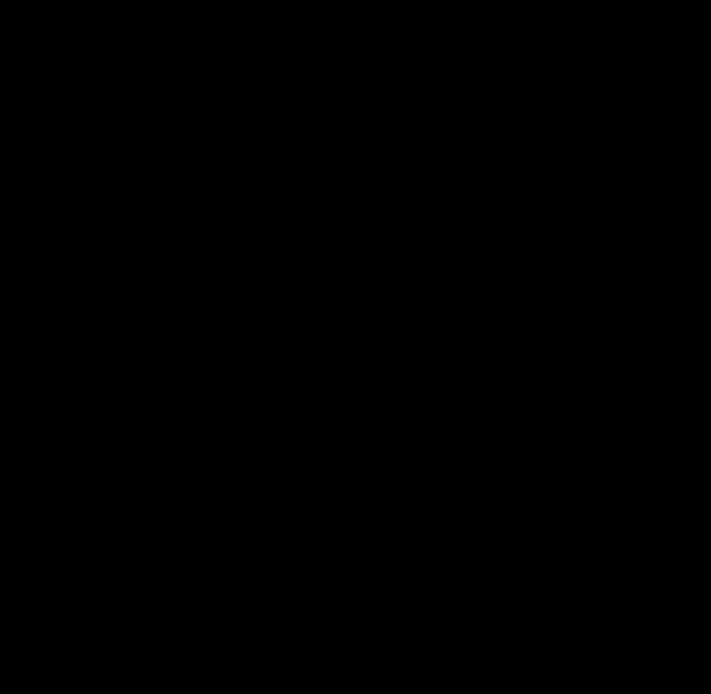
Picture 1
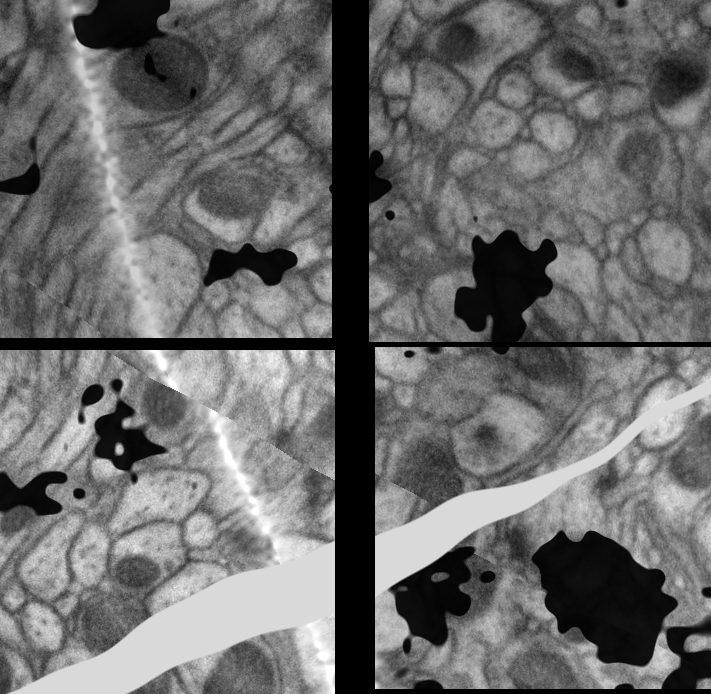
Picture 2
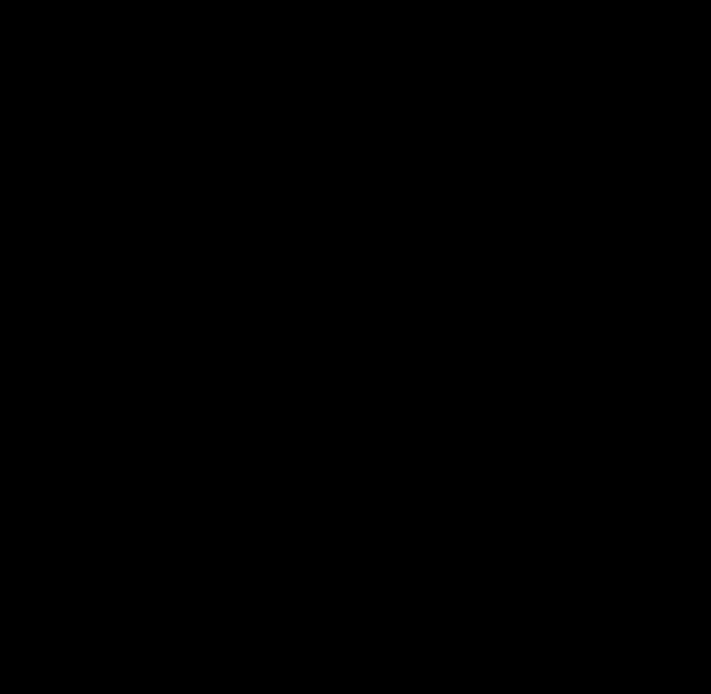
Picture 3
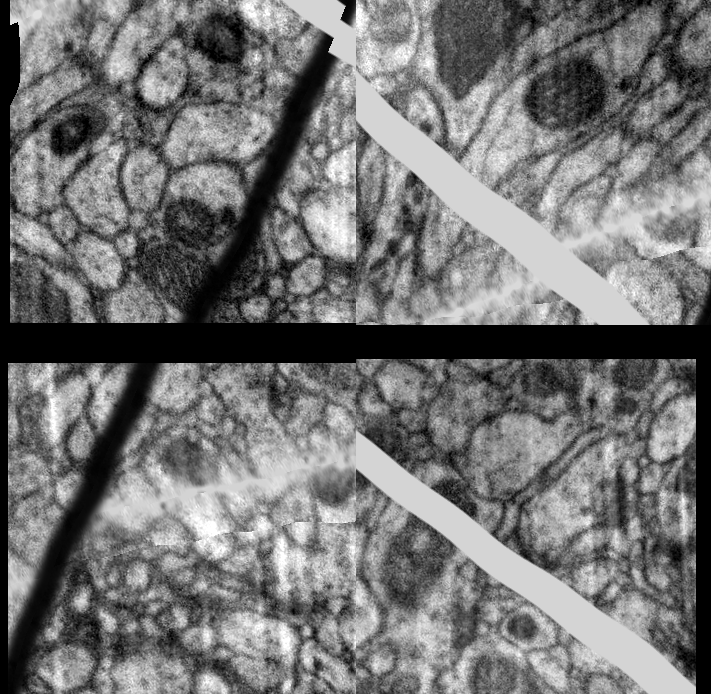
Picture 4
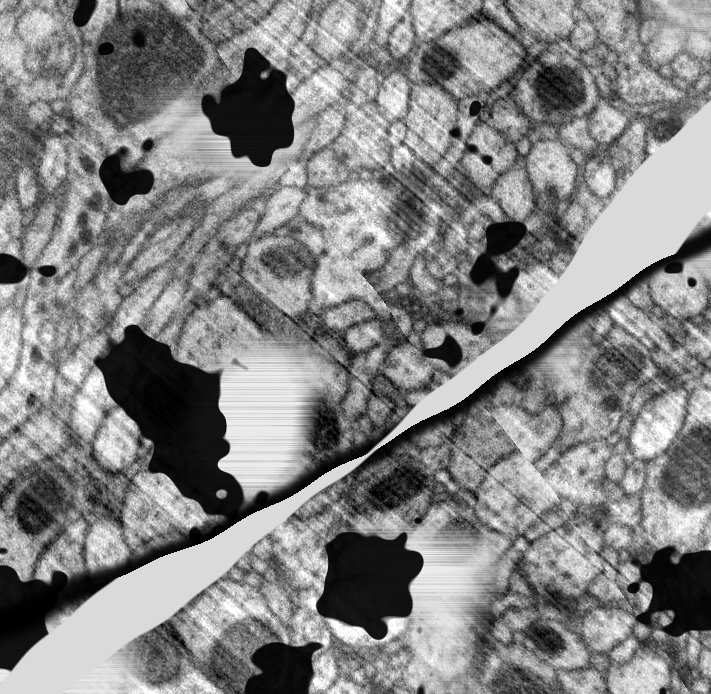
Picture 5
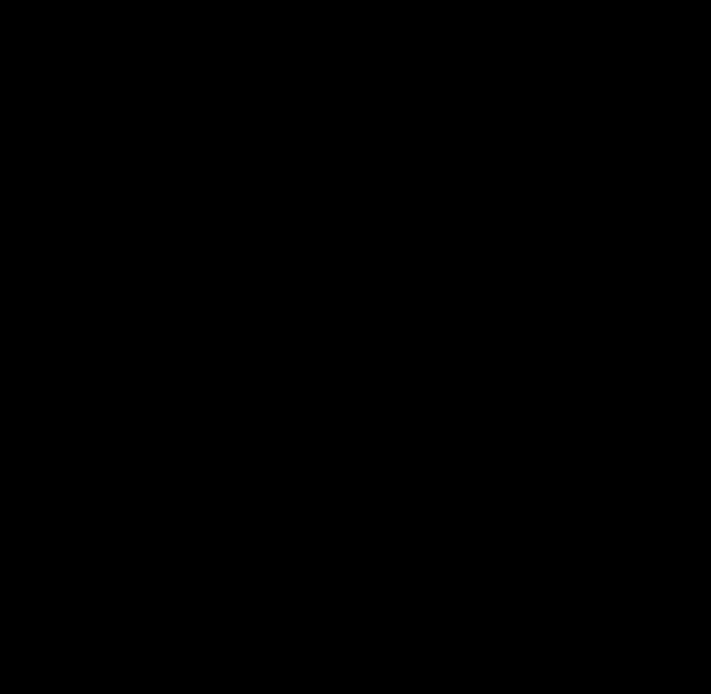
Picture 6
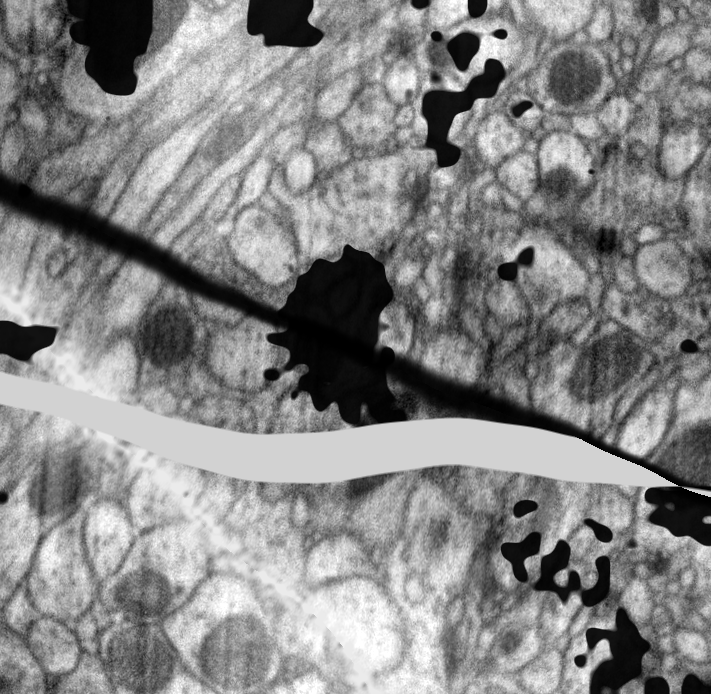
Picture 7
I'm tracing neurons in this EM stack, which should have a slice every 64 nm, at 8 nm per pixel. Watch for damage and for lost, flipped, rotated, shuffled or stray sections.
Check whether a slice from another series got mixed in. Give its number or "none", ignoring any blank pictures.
none

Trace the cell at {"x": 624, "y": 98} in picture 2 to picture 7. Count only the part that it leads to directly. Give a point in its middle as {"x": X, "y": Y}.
{"x": 620, "y": 112}

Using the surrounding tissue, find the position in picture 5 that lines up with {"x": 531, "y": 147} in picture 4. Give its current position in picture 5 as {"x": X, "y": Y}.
{"x": 187, "y": 184}

